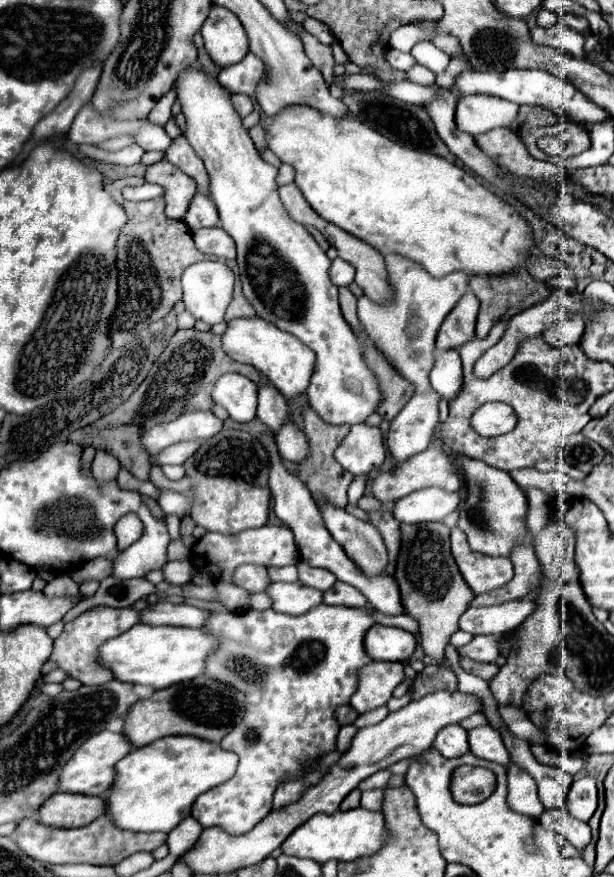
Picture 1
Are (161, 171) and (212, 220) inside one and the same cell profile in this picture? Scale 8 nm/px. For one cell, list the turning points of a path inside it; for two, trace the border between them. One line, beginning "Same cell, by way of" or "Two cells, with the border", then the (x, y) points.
Two cells, with the border (183, 220), (185, 213), (188, 211), (189, 205), (192, 203), (192, 198), (198, 192)

